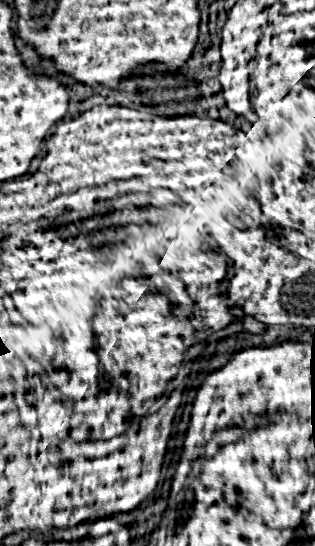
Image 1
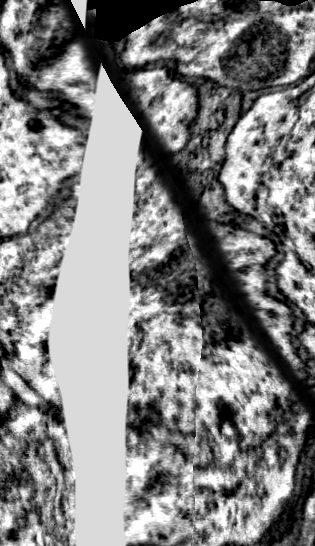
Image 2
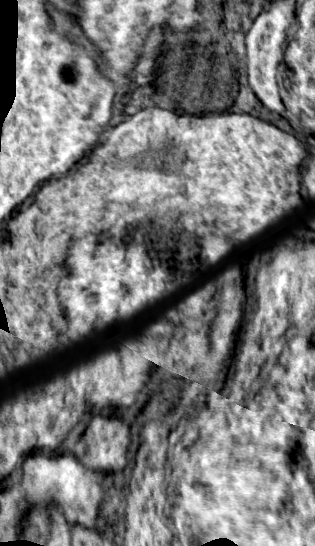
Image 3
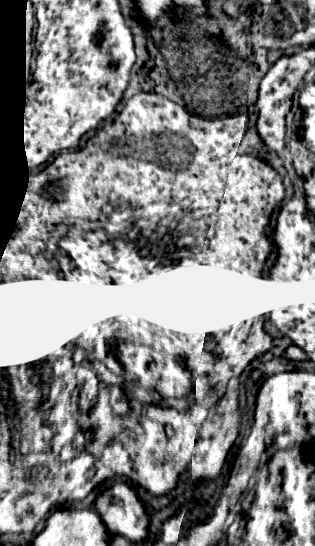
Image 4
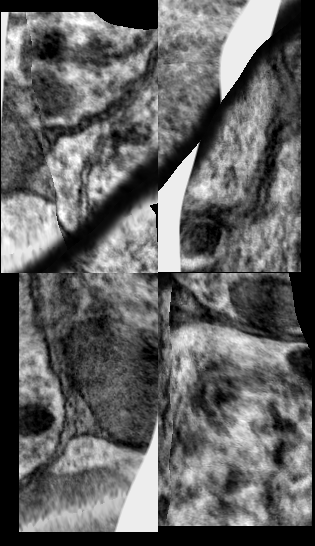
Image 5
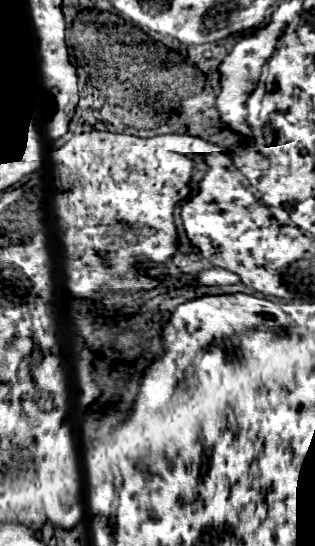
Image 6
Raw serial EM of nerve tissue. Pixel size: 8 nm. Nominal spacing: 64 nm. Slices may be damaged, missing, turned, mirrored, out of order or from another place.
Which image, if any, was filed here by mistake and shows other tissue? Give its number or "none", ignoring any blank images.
none

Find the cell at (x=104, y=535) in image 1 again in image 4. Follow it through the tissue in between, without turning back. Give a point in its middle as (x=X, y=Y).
(x=124, y=514)

